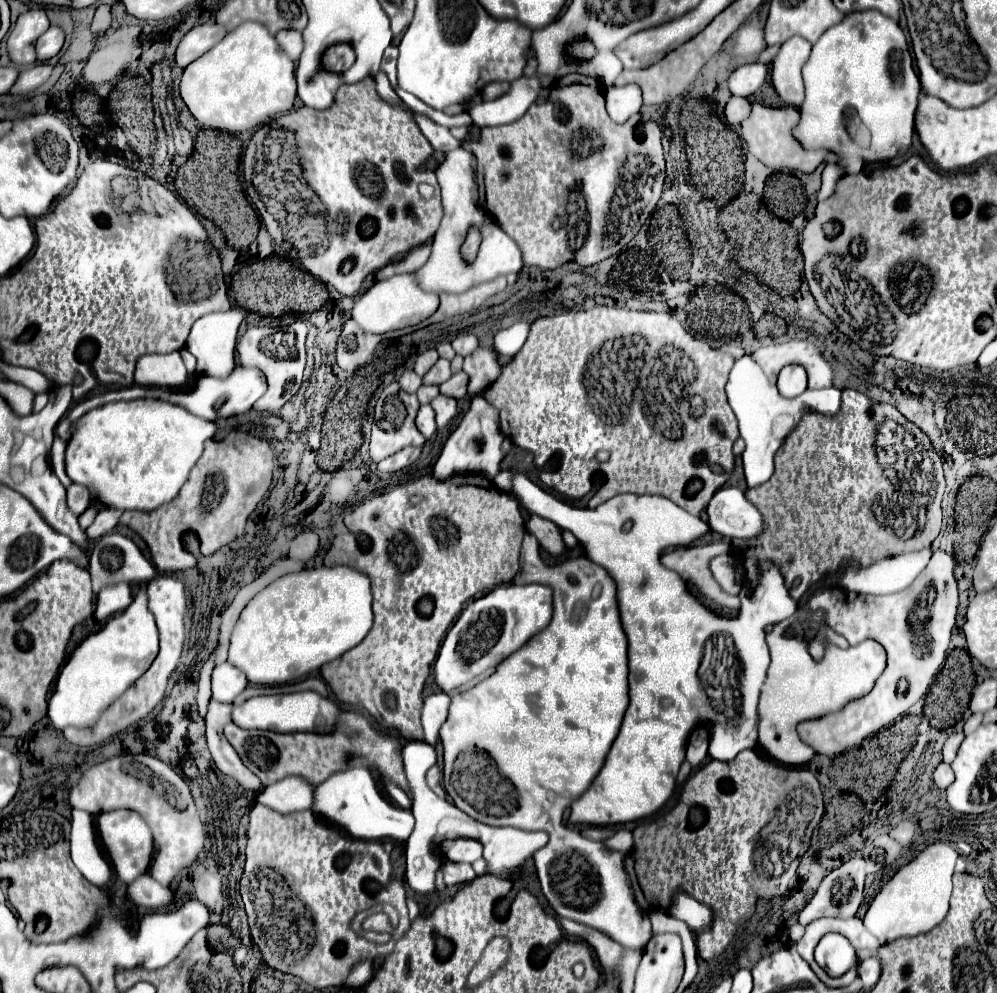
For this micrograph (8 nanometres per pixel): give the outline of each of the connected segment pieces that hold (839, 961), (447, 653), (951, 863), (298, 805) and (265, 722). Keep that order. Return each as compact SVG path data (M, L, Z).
M826 934L820 938L816 950L814 950L816 962L830 974L830 976L842 976L848 972L856 962L856 952L850 946L850 942L840 934Z
M506 584L470 602L454 626L448 630L434 662L434 680L442 692L450 694L478 674L500 664L516 652L528 638L550 624L552 588L542 584Z
M934 842L924 848L912 862L900 868L880 894L870 904L868 916L886 916L884 920L864 920L864 926L882 942L888 944L902 936L916 936L930 932L938 926L946 912L952 894L952 874L958 860L958 852L948 842Z
M288 776L262 788L262 792L256 794L256 804L268 806L278 814L288 816L292 812L312 810L314 790L316 786L302 776Z
M294 692L278 696L256 696L246 700L242 706L234 706L232 718L240 728L248 730L272 730L272 732L328 732L336 722L336 712L340 708L320 696L318 692Z

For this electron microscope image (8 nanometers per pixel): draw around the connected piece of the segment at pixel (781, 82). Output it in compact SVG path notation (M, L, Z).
M796 36L786 40L772 64L772 84L784 104L800 108L804 102L804 84L802 84L802 66L810 56L812 44Z

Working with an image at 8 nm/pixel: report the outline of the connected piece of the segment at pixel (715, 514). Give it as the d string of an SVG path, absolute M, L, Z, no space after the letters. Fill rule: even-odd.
M732 486L720 488L712 496L706 514L710 530L730 540L732 538L752 540L764 534L766 530L764 516L750 500L746 500L740 488Z

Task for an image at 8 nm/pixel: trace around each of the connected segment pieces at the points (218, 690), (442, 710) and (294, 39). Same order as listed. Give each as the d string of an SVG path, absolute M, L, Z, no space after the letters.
M224 662L212 672L212 698L220 702L234 702L248 686L248 678L230 662Z
M438 692L432 694L424 700L424 708L422 708L422 726L424 726L424 738L428 744L436 744L438 740L438 730L442 726L442 722L448 716L448 706L450 706L450 696Z
M284 30L284 32L276 34L276 40L284 48L284 52L288 52L288 56L292 56L294 62L300 60L300 54L304 50L302 32L298 32L298 30Z

